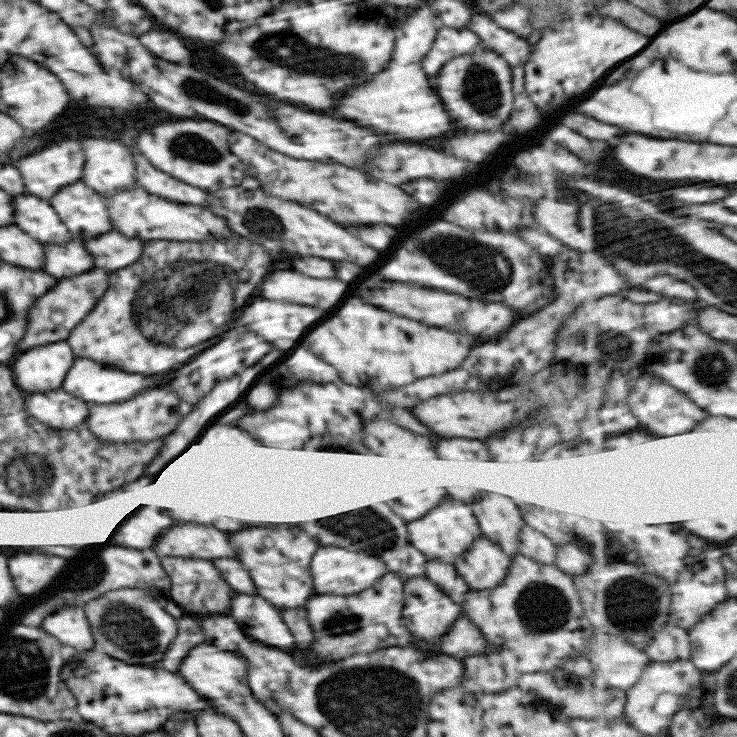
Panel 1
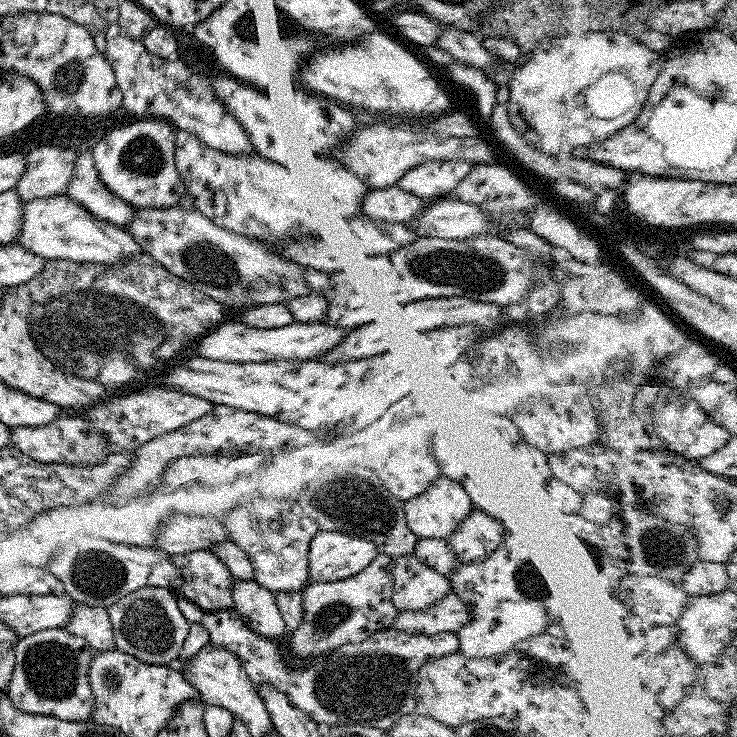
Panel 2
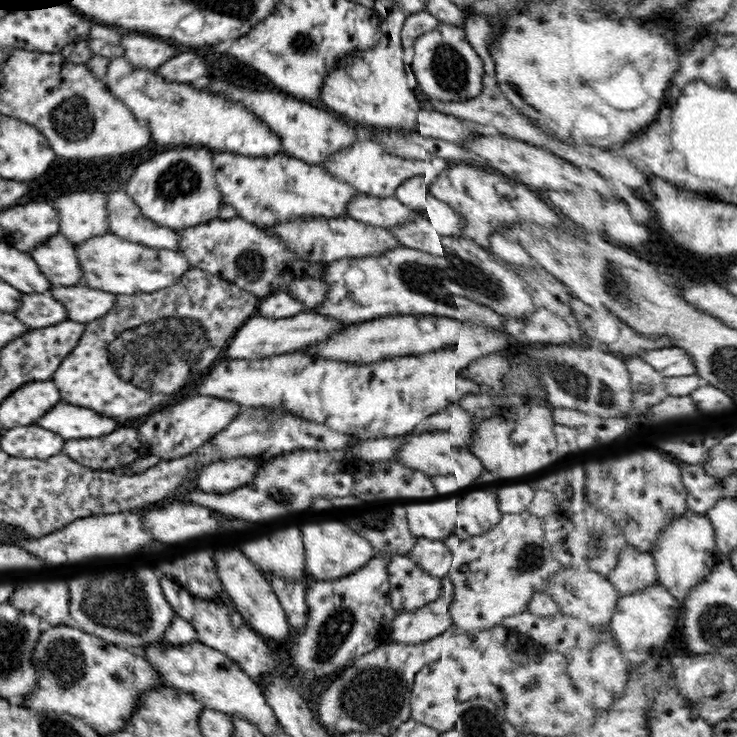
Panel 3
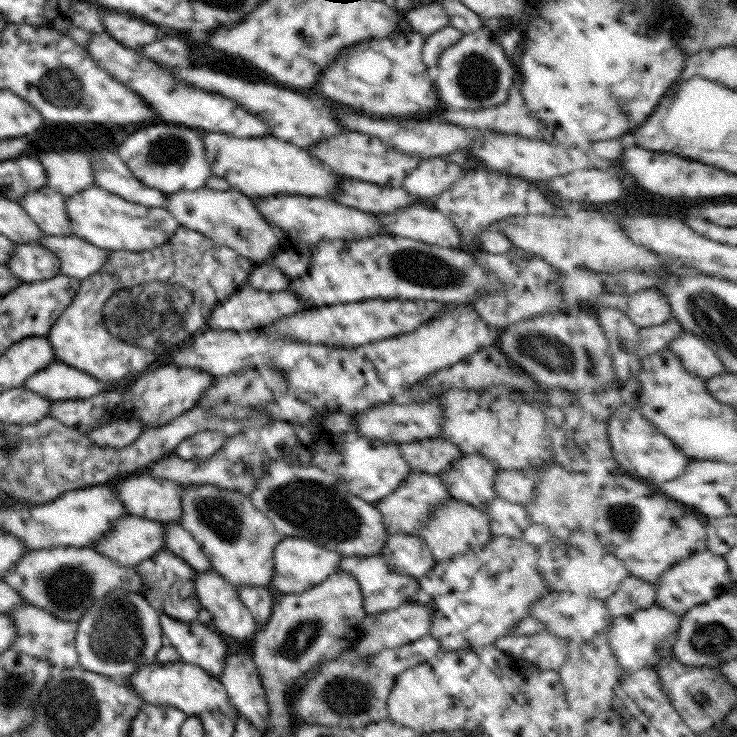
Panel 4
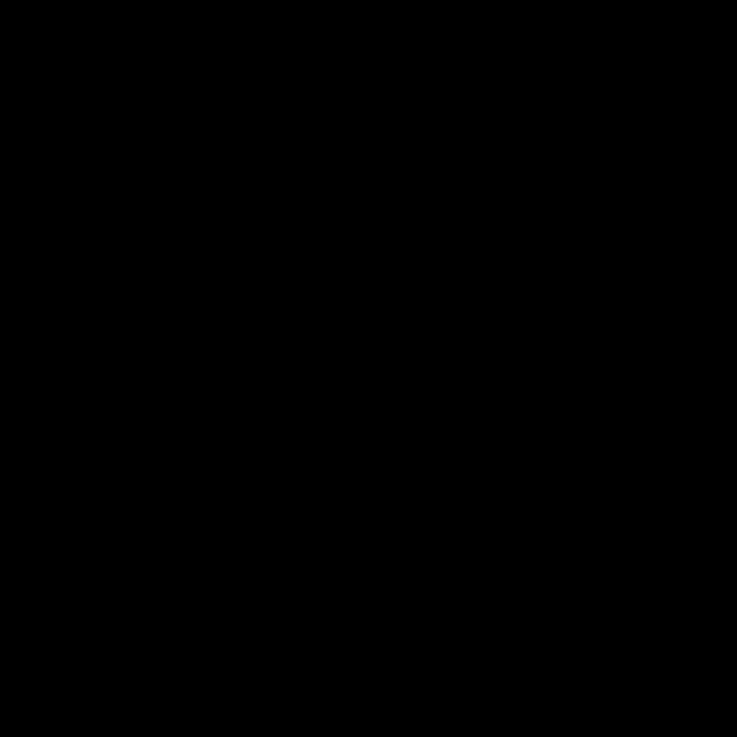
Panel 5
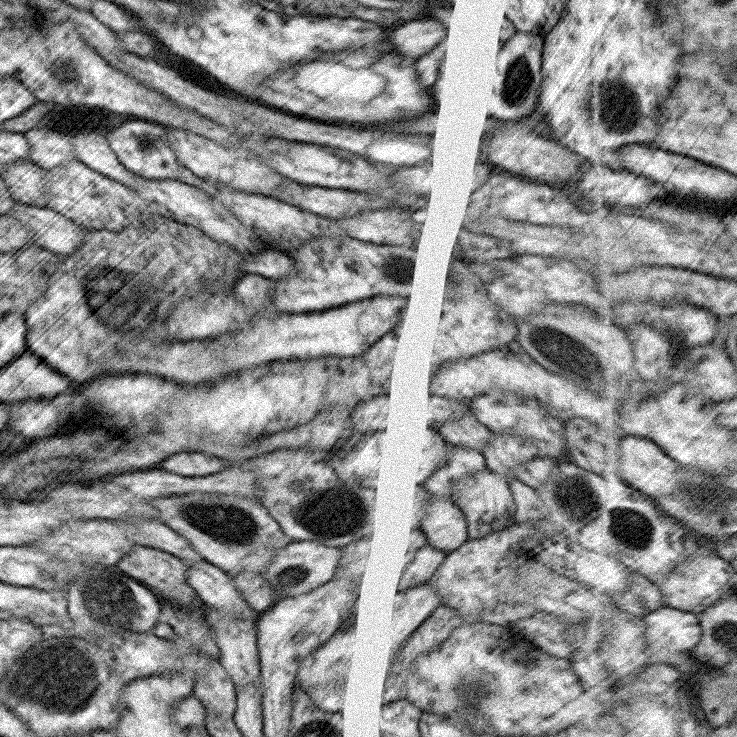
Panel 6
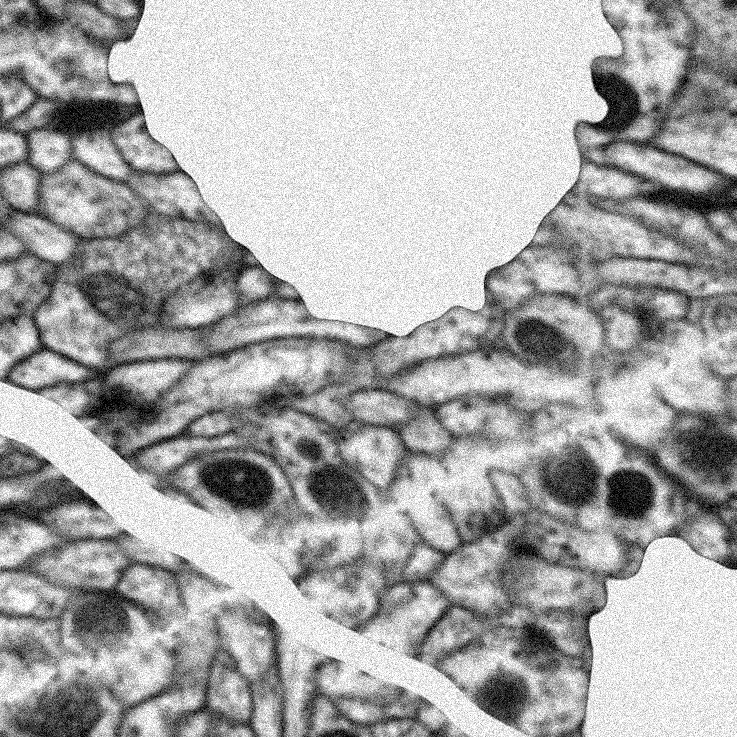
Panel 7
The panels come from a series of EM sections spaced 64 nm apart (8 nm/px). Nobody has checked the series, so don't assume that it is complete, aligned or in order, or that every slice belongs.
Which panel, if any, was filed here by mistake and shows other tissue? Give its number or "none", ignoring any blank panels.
none

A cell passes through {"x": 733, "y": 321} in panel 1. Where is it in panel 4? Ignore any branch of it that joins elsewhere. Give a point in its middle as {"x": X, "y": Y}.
{"x": 697, "y": 356}

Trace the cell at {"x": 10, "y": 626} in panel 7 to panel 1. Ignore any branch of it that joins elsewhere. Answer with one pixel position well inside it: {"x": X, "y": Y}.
{"x": 70, "y": 626}

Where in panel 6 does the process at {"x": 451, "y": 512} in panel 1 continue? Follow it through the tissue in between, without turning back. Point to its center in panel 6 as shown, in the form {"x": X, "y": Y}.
{"x": 460, "y": 462}

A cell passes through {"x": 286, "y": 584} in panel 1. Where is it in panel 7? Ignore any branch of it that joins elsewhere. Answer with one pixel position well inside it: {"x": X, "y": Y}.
{"x": 241, "y": 491}

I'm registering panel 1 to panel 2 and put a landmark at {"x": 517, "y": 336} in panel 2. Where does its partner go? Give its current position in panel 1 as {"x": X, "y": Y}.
{"x": 525, "y": 335}

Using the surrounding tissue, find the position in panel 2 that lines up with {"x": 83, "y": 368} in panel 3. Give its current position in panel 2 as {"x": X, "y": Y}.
{"x": 1, "y": 343}

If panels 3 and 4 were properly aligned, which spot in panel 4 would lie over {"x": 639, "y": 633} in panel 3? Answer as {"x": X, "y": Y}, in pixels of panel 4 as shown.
{"x": 632, "y": 649}

